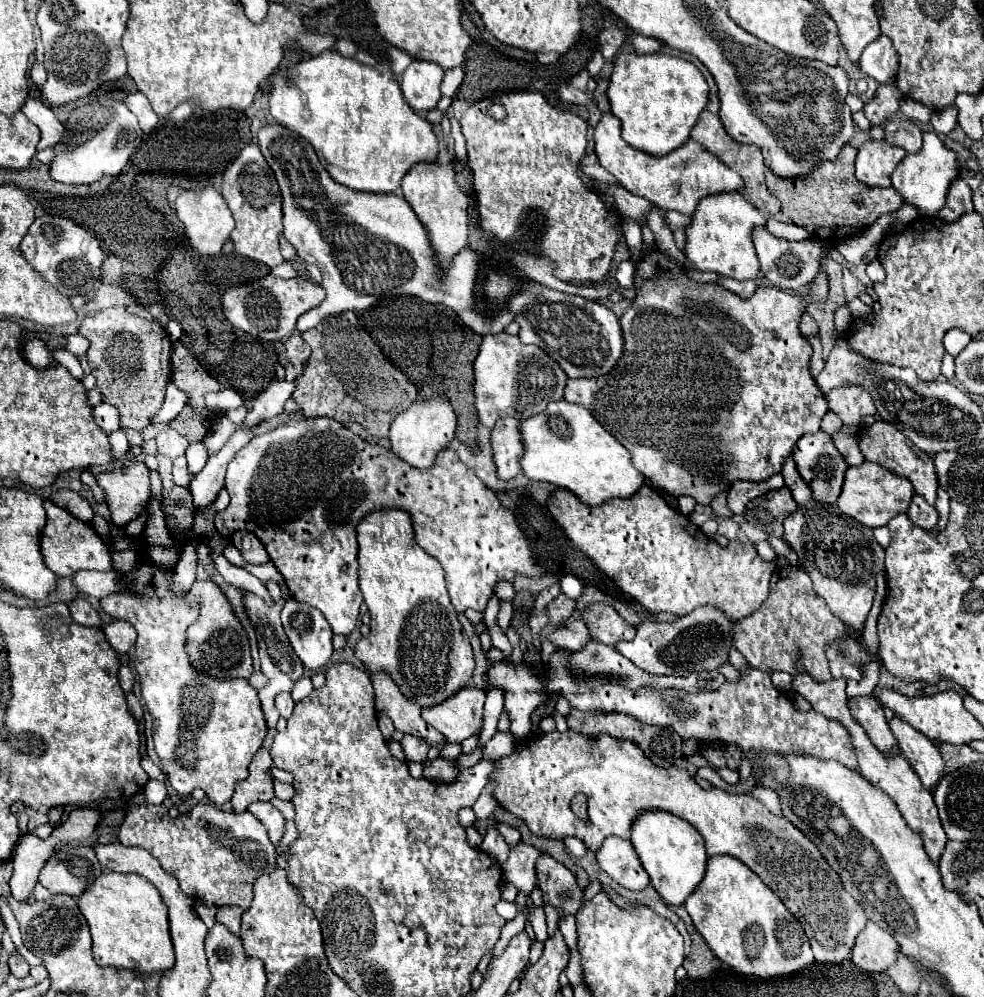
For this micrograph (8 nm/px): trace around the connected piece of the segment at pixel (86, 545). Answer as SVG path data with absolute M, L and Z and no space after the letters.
M44 501L46 509L46 527L42 531L42 557L46 567L56 573L58 577L72 577L80 569L90 569L90 571L110 571L112 561L110 553L100 539L100 535L92 529L92 525L76 519L72 513L68 513L62 507L56 507L52 501Z

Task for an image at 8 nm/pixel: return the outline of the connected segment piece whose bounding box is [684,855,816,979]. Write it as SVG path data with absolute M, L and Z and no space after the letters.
M720 855L718 861L710 857L704 879L684 905L714 955L732 969L738 969L738 973L768 979L816 963L800 921L786 909L778 895L742 861L736 861L736 857Z

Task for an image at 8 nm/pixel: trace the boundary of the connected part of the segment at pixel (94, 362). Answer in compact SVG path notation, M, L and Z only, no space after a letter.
M95 292L90 304L98 313L88 315L80 325L80 333L90 341L87 351L90 373L96 377L102 399L120 409L121 426L143 430L150 425L152 413L156 413L164 401L164 391L172 377L170 353L176 342L170 341L160 323L132 315L126 307L112 307L108 297L102 299Z

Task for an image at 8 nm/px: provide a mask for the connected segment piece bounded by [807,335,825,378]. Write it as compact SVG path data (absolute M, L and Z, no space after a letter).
M819 335L808 337L807 340L813 348L813 354L810 360L810 373L812 377L816 378L824 368L825 363L822 355L822 343Z

